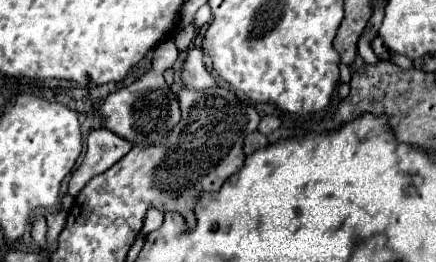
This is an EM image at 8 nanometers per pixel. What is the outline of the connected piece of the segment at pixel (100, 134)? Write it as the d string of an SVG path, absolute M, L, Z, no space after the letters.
M96 129L90 131L88 135L88 151L86 157L82 161L82 165L72 173L70 183L68 183L68 195L76 197L84 185L104 173L106 169L110 169L118 159L122 159L128 151L132 149L132 143L124 141L122 137L114 135L108 129Z

